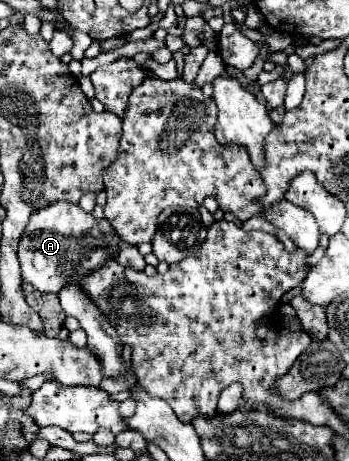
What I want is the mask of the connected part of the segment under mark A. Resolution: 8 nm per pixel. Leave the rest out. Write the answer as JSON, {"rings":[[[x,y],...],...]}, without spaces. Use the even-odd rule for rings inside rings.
{"rings":[[[55,201],[31,215],[31,221],[25,227],[19,243],[23,281],[31,283],[41,293],[57,295],[63,287],[69,287],[71,283],[79,285],[91,271],[103,267],[103,263],[109,259],[115,259],[121,237],[105,217],[93,217],[93,213],[83,211],[79,203]]]}

